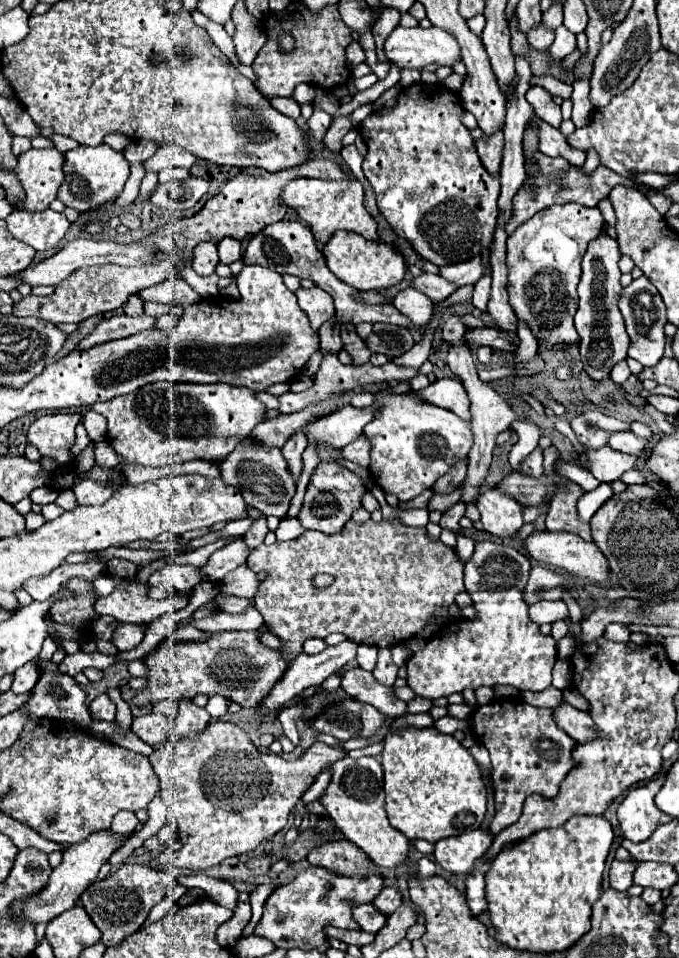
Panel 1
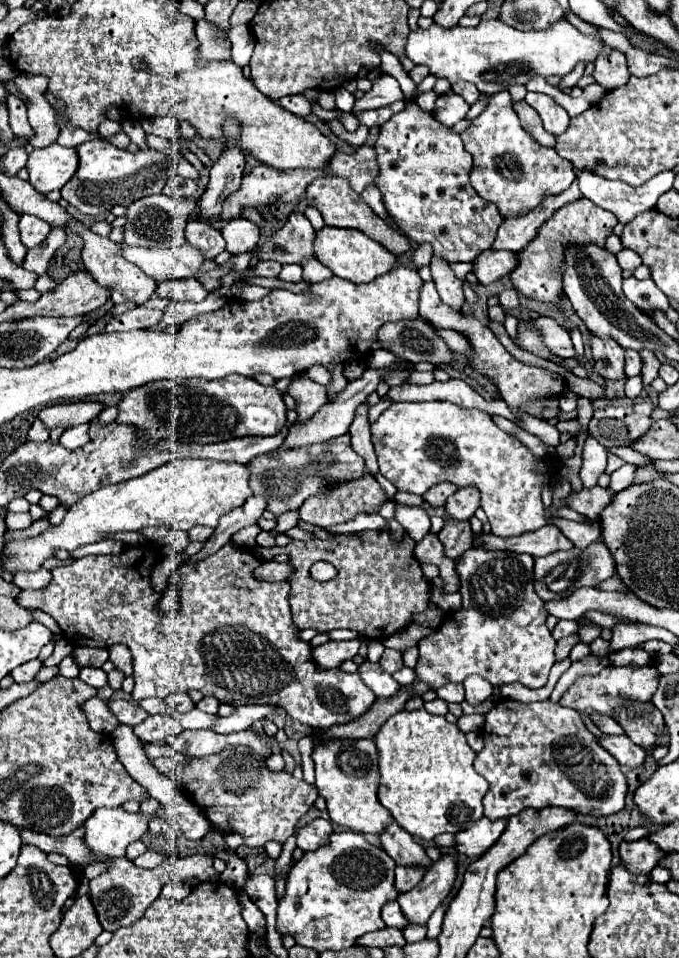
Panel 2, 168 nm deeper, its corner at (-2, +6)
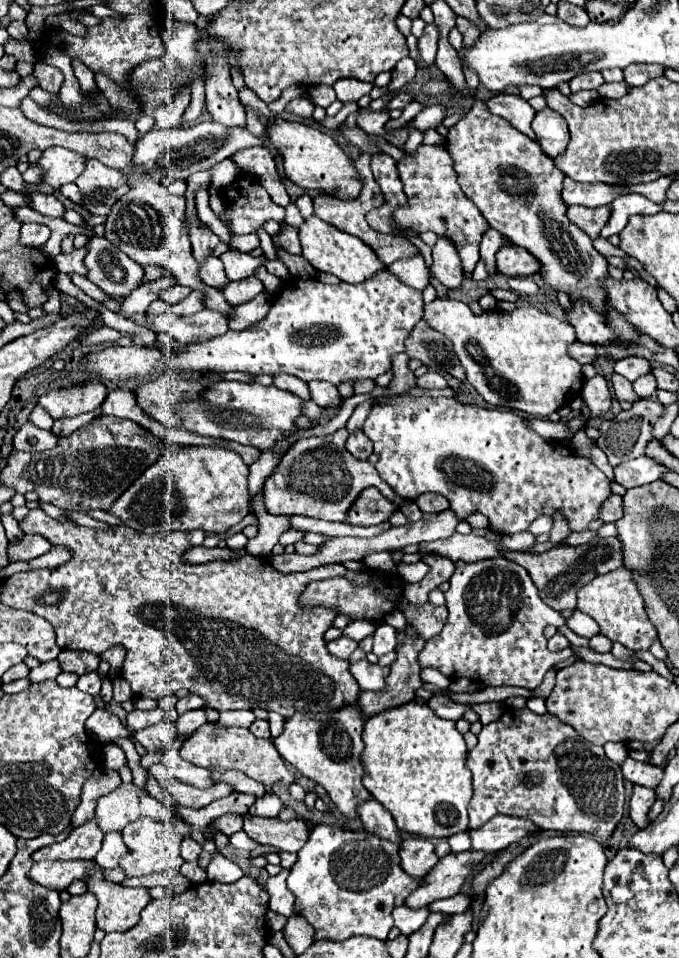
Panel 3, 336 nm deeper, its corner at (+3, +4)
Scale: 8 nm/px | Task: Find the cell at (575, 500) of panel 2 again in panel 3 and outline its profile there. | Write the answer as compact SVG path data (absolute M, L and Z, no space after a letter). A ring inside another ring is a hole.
M611 495L603 507L601 507L601 521L603 523L615 523L623 515L623 499L619 495Z

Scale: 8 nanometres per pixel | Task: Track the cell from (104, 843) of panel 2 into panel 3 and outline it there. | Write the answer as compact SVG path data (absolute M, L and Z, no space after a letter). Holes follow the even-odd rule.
M121 783L115 791L103 795L97 803L95 817L103 829L103 833L121 831L125 823L131 823L139 817L153 817L157 821L169 821L177 825L177 831L189 835L191 829L181 819L175 819L165 805L153 799L145 789L133 783Z

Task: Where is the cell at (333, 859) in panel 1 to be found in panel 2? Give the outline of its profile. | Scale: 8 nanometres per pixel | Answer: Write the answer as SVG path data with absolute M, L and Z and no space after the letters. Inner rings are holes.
M314 819L310 825L302 827L296 835L296 845L302 851L314 851L322 845L326 845L332 831L332 823L326 819Z

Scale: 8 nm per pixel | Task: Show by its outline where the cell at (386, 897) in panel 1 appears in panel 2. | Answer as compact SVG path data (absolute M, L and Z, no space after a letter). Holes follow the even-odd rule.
M396 867L396 889L398 893L406 893L412 887L416 887L422 879L422 869L420 867Z

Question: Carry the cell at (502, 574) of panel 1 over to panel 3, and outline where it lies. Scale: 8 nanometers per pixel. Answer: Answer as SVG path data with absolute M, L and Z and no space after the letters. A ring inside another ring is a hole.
M493 557L493 559L475 561L475 563L457 561L455 573L449 579L449 585L451 587L445 593L445 601L449 609L447 623L443 631L439 633L439 637L429 639L425 643L425 649L419 653L421 667L435 667L449 679L465 677L473 683L483 683L491 687L515 685L515 687L535 689L537 685L541 685L545 673L553 665L573 655L570 647L558 652L547 649L547 639L543 637L543 629L547 625L561 627L565 625L565 619L541 601L537 587L533 585L529 573L521 565L505 557Z

